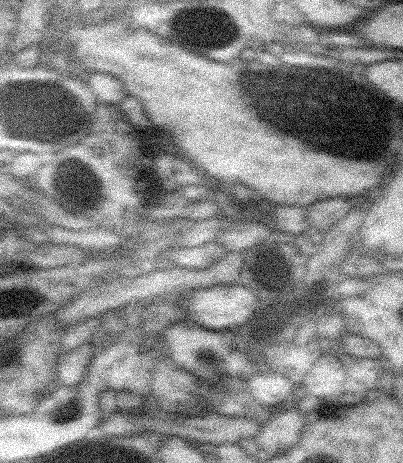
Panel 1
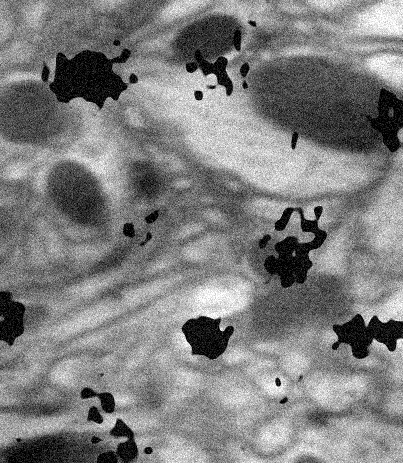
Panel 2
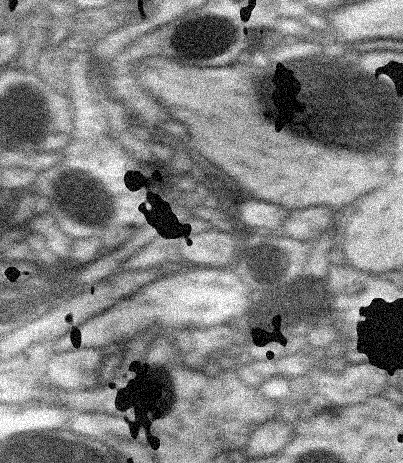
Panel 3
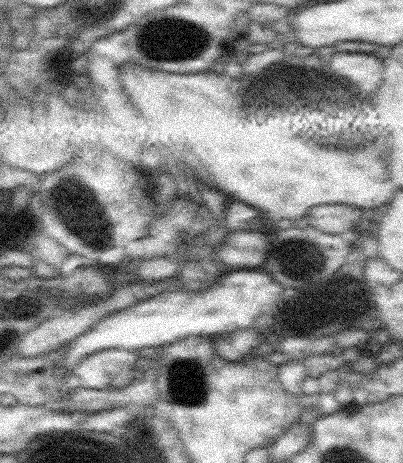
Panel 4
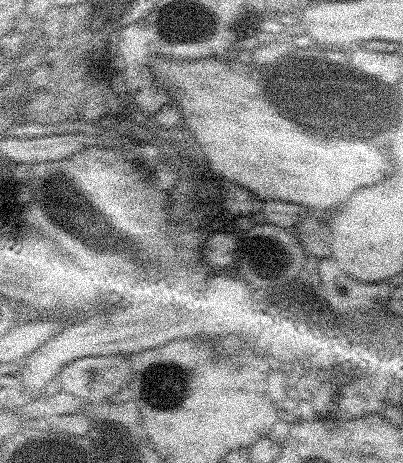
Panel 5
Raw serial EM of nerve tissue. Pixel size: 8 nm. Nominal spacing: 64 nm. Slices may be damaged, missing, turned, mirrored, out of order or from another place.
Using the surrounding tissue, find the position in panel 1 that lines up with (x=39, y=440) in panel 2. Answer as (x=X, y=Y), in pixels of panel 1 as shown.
(x=55, y=448)

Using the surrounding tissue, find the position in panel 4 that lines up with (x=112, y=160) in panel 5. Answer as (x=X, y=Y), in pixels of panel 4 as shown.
(x=120, y=169)

